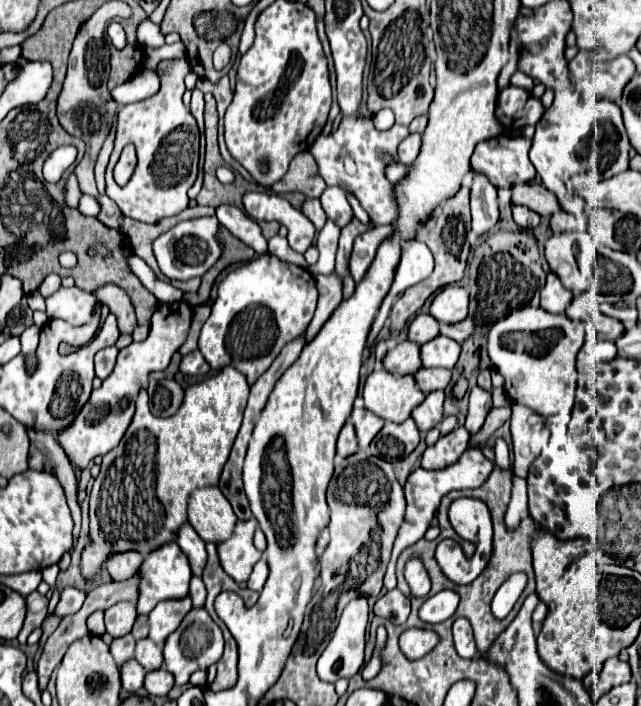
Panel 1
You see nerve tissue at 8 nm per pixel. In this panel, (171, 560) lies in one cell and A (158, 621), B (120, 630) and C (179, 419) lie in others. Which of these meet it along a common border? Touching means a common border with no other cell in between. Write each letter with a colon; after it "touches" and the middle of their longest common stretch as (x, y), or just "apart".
A: touches (167, 600)
B: touches (136, 608)
C: touches (159, 547)

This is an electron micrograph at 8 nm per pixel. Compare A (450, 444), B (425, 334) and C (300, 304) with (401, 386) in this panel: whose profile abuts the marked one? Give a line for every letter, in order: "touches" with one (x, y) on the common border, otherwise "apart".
A: apart
B: apart
C: apart

